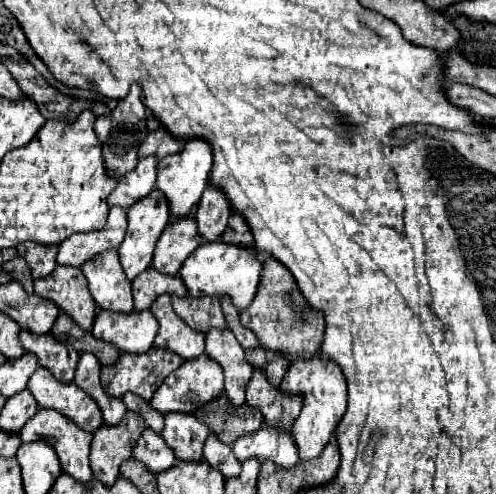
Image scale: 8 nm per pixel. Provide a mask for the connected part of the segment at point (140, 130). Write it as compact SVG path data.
M133 84L129 94L123 100L119 100L117 106L109 114L103 114L97 118L95 132L101 138L105 166L109 166L109 174L117 174L117 178L119 178L137 166L137 162L139 162L137 150L147 136L147 130L145 130L147 128L147 114L145 112L147 112L147 108L141 102L141 86Z

